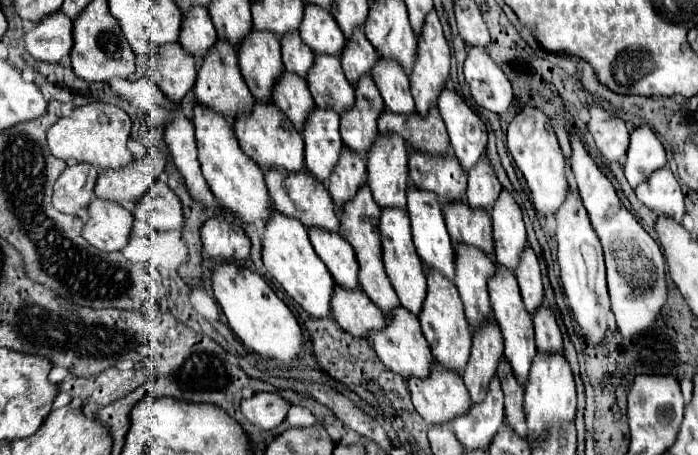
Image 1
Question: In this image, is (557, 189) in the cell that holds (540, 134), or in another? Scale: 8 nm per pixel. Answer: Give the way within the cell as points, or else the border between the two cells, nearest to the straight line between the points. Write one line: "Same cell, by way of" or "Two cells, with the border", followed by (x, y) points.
Same cell, by way of (553, 185)

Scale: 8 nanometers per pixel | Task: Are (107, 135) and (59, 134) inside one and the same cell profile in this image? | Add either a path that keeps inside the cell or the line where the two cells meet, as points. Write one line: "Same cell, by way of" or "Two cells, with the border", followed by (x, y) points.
Same cell, by way of (83, 138)

